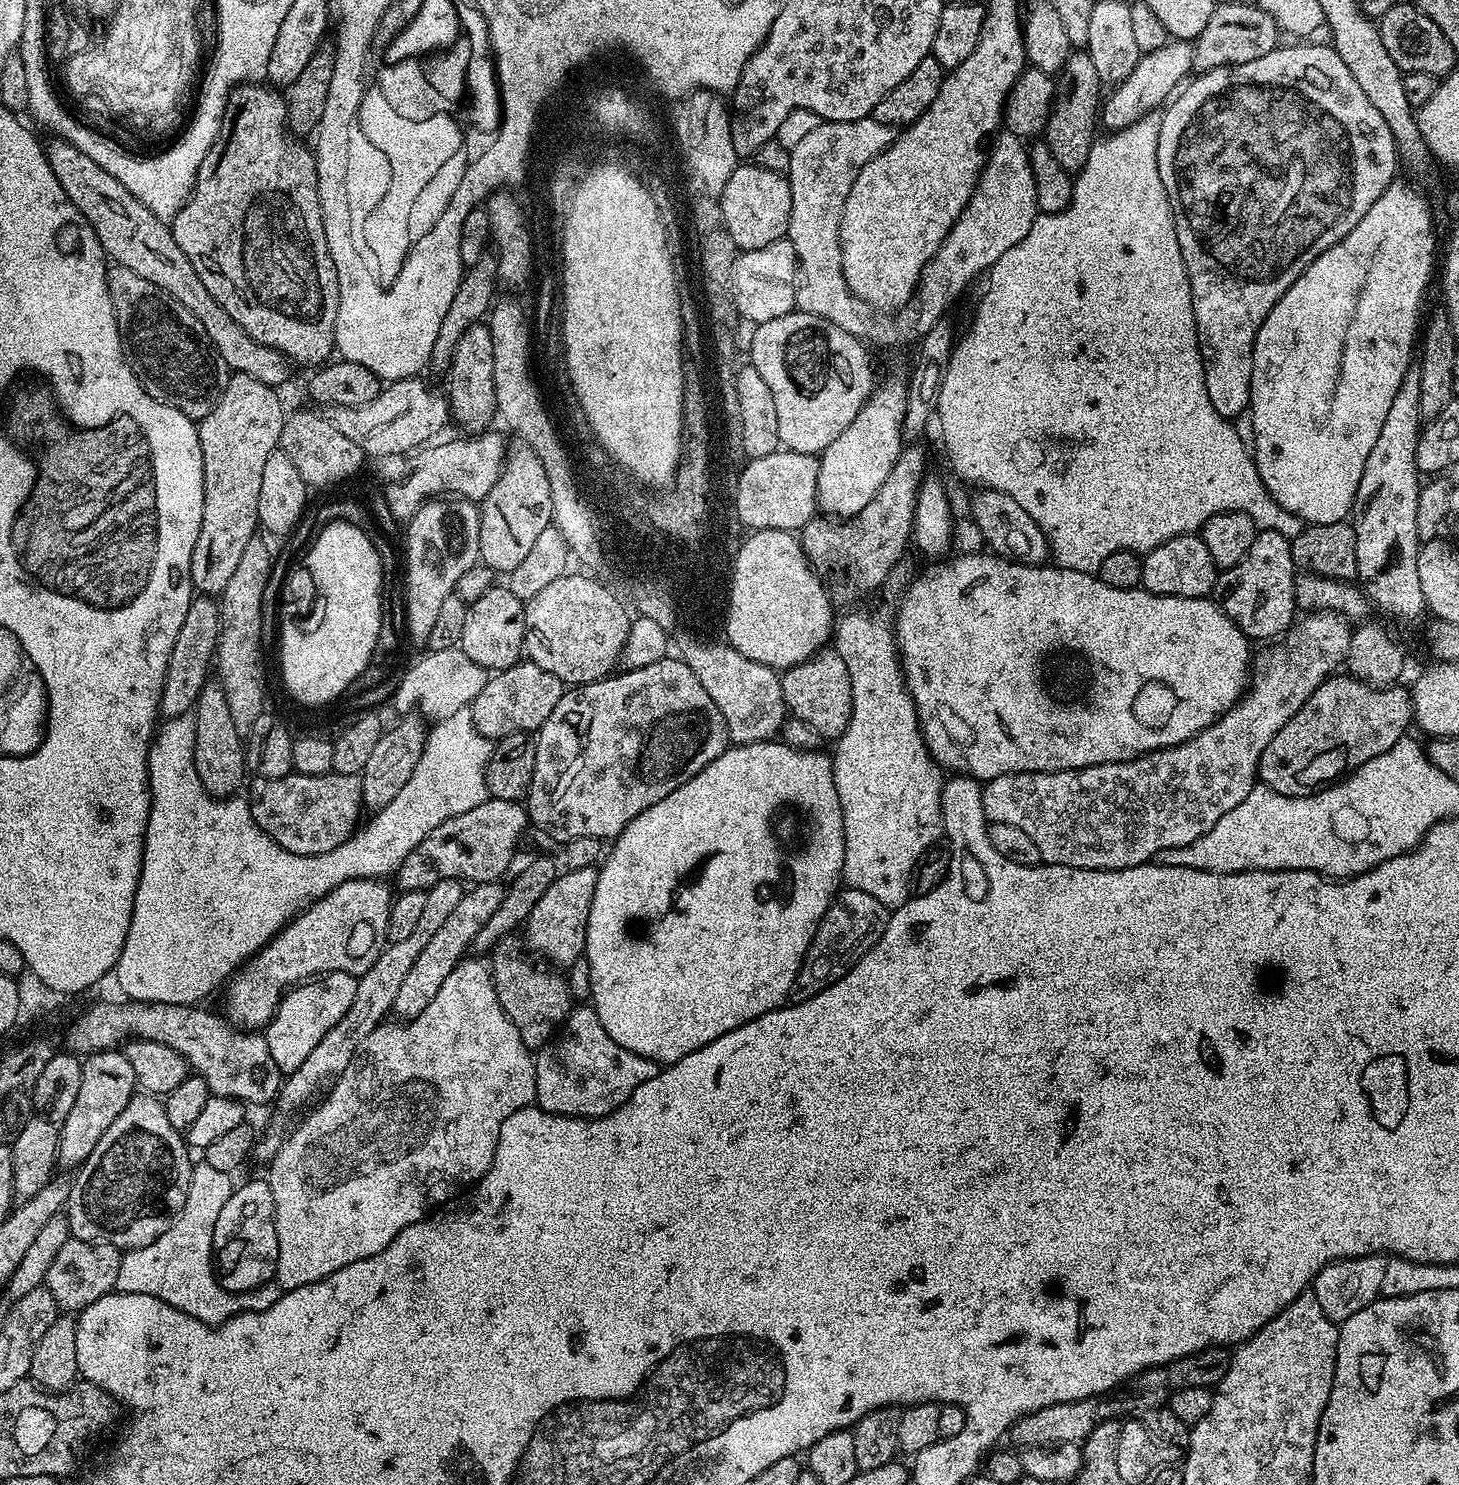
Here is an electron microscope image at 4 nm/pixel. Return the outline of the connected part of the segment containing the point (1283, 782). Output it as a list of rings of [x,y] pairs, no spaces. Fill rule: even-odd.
[[[1351,674],[1340,675],[1329,676],[1315,690],[1309,692],[1298,714],[1294,714],[1294,718],[1290,718],[1290,722],[1286,722],[1286,726],[1282,726],[1282,730],[1278,730],[1274,738],[1270,738],[1256,767],[1259,783],[1263,787],[1287,796],[1306,796],[1321,786],[1339,781],[1349,772],[1362,767],[1370,758],[1384,754],[1386,750],[1390,750],[1390,746],[1405,739],[1407,732],[1404,731],[1408,724],[1410,728],[1413,723],[1412,697],[1407,687],[1377,686],[1366,684]]]

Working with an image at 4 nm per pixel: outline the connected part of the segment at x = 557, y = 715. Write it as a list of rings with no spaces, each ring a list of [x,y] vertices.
[[[665,658],[658,662],[650,662],[650,666],[622,670],[619,671],[621,673],[618,676],[609,674],[604,679],[596,680],[592,684],[577,684],[565,690],[562,698],[558,698],[558,706],[554,706],[554,710],[550,710],[550,718],[546,718],[546,722],[534,736],[536,741],[534,778],[530,782],[530,790],[526,797],[528,819],[533,829],[537,828],[538,831],[545,832],[550,839],[557,840],[557,845],[560,846],[570,843],[574,838],[594,838],[601,842],[611,841],[620,836],[622,830],[626,830],[629,822],[638,818],[638,814],[642,814],[642,810],[654,806],[654,802],[662,802],[662,798],[666,798],[666,794],[678,790],[678,786],[682,786],[690,778],[694,778],[694,774],[698,774],[706,765],[714,762],[714,758],[721,756],[724,749],[729,747],[726,722],[722,718],[718,706],[714,706],[710,694],[706,694],[706,690],[702,690],[702,682],[698,682],[694,670],[690,670],[690,666],[686,666],[684,659],[672,659]]]

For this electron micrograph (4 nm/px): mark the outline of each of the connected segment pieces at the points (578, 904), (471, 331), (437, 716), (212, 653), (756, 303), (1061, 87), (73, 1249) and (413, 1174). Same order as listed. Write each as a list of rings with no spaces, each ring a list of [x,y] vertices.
[[[582,866],[582,870],[568,868],[561,871],[556,880],[550,882],[546,894],[538,898],[538,906],[530,910],[530,918],[522,926],[523,943],[527,947],[529,944],[533,953],[541,952],[545,961],[556,966],[569,966],[583,957],[590,902],[594,902],[594,886],[598,886],[598,871],[593,866]]]
[[[487,323],[471,324],[458,338],[458,346],[452,355],[452,363],[446,369],[448,390],[446,397],[451,409],[451,419],[460,423],[468,434],[479,434],[489,427],[497,415],[494,394],[494,342]]]
[[[459,647],[429,651],[405,676],[399,677],[394,689],[394,701],[400,714],[408,714],[411,708],[418,708],[419,715],[432,722],[450,718],[450,714],[469,707],[474,698],[478,698],[478,690],[486,686],[489,673],[480,665],[476,665]]]
[[[197,595],[186,614],[186,622],[182,622],[182,630],[178,630],[178,638],[174,638],[174,650],[170,654],[160,699],[160,712],[165,717],[184,716],[195,709],[200,691],[209,683],[208,670],[211,666],[213,669],[219,645],[220,605],[213,597]]]
[[[787,238],[770,242],[770,246],[762,246],[762,250],[740,252],[734,262],[732,275],[735,311],[740,311],[741,317],[753,319],[756,324],[790,314],[796,308],[797,275],[796,251]]]
[[[1072,51],[1066,58],[1064,69],[1059,72],[1058,79],[1055,81],[1055,99],[1052,102],[1052,113],[1042,133],[1043,139],[1050,146],[1050,152],[1054,154],[1054,158],[1058,158],[1060,165],[1069,174],[1079,173],[1080,169],[1086,166],[1086,162],[1090,158],[1090,150],[1098,136],[1098,133],[1095,132],[1096,124],[1098,128],[1098,117],[1102,112],[1102,92],[1100,96],[1100,91],[1102,91],[1102,85],[1098,78],[1098,70],[1094,70],[1094,62],[1090,59],[1088,51]]]
[[[70,1238],[54,1254],[54,1262],[50,1262],[50,1270],[46,1274],[43,1287],[54,1294],[57,1305],[65,1313],[78,1314],[86,1306],[98,1302],[107,1292],[113,1291],[118,1278],[121,1249],[109,1244],[91,1244],[85,1240]]]
[[[472,959],[476,960],[461,960],[459,966],[450,974],[450,978],[442,982],[438,994],[434,994],[434,1002],[430,1002],[430,1006],[426,1006],[422,1014],[407,1022],[382,1023],[372,1031],[370,1038],[366,1038],[366,1042],[358,1046],[350,1066],[346,1066],[344,1073],[337,1076],[327,1089],[328,1100],[322,1101],[293,1132],[291,1129],[287,1133],[284,1145],[267,1165],[266,1179],[270,1194],[274,1194],[274,1222],[278,1234],[278,1262],[274,1280],[281,1289],[310,1286],[334,1274],[334,1270],[350,1266],[350,1262],[358,1262],[362,1258],[370,1258],[386,1250],[386,1246],[394,1242],[394,1238],[402,1229],[424,1219],[433,1206],[443,1206],[459,1197],[465,1190],[471,1189],[476,1181],[488,1173],[494,1162],[502,1122],[506,1122],[510,1114],[529,1107],[535,1101],[536,1061],[533,1053],[522,1042],[518,1030],[514,1030],[514,1022],[510,1022],[510,1018],[506,1018],[502,1010],[489,965],[480,961],[483,959]]]

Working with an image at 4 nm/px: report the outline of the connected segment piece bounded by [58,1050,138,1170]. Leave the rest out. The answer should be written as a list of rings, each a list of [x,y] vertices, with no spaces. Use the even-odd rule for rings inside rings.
[[[120,1050],[85,1055],[81,1070],[82,1080],[78,1088],[78,1098],[75,1099],[70,1112],[58,1124],[60,1133],[58,1164],[61,1169],[64,1167],[75,1170],[86,1158],[90,1158],[90,1150],[98,1146],[98,1138],[102,1138],[102,1134],[110,1130],[114,1118],[118,1118],[118,1114],[126,1110],[138,1088],[134,1069],[130,1067],[130,1062],[126,1062],[123,1051]]]

